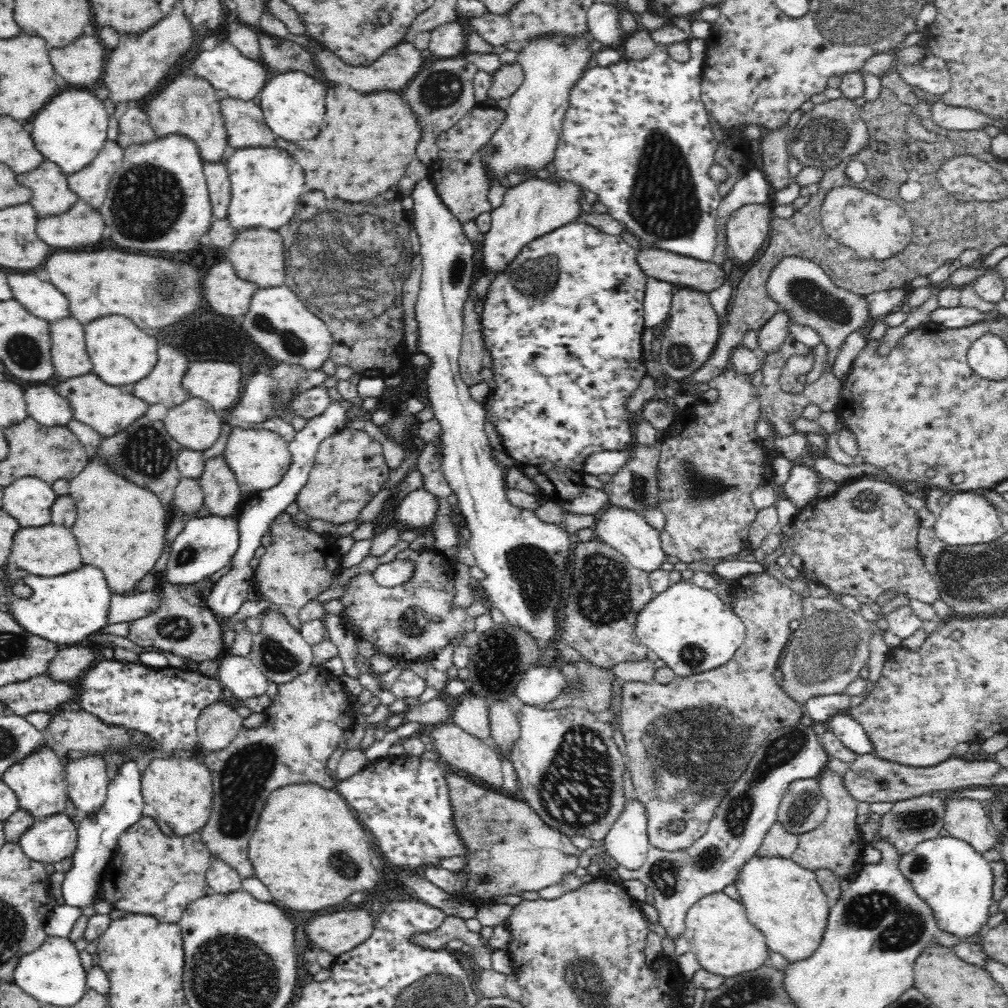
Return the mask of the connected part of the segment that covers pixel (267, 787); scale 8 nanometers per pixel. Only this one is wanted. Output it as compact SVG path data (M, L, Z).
M322 665L312 666L304 674L296 676L294 680L279 685L277 695L272 698L270 706L263 711L265 719L261 725L255 729L240 729L236 738L222 750L200 753L212 773L214 798L211 817L198 832L212 856L224 860L234 868L242 880L256 876L250 864L248 844L256 828L258 816L271 792L300 783L316 783L322 788L335 788L337 779L334 774L326 773L326 762L332 756L332 752L338 748L342 737L348 737L352 726L357 726L350 698L338 676L330 673Z

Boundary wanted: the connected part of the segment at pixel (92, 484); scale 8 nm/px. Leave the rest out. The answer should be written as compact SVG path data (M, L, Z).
M94 457L69 483L69 495L78 506L72 532L76 534L84 565L98 566L110 591L118 595L134 589L154 568L164 547L164 534L171 518L160 497Z

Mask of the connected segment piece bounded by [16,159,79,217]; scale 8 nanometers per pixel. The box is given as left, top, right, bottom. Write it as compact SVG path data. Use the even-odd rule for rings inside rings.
M45 159L38 168L17 176L16 181L32 191L28 203L43 217L59 215L78 202L78 195L68 187L67 176L58 164Z

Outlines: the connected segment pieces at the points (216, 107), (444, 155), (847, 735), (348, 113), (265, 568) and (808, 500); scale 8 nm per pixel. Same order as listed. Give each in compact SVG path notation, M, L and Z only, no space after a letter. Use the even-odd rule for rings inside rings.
M191 73L174 78L156 98L152 98L145 113L157 137L171 134L188 137L198 145L198 152L204 162L215 163L222 159L228 135L216 89L208 80Z
M478 106L471 108L452 128L440 133L436 145L438 156L427 167L427 176L436 187L438 196L448 210L462 223L475 220L484 212L492 212L488 201L491 180L488 169L480 161L480 150L490 142L492 134L504 122L506 113L496 106Z
M838 713L828 718L829 730L832 731L841 743L852 752L862 756L862 754L874 753L872 741L864 727L850 714Z
M334 84L328 88L326 116L320 136L316 136L314 140L306 140L304 144L288 144L288 140L277 137L274 146L284 148L292 158L296 158L298 164L302 164L306 172L306 186L310 186L312 190L322 190L328 198L362 202L394 189L392 186L402 180L408 164L414 160L420 138L422 126L398 92L382 90L372 94L360 94L352 88L344 88L344 84Z
M286 511L274 518L268 534L271 537L271 545L259 558L259 565L254 572L254 588L262 594L262 598L270 600L271 607L266 611L278 611L286 615L290 625L298 627L299 610L306 602L328 590L342 566L334 562L337 557L334 557L333 553L330 554L331 543L328 540L307 528L300 528L294 516Z
M794 466L789 478L783 484L783 490L796 508L801 510L820 498L818 492L821 490L823 479L816 471L808 466Z

